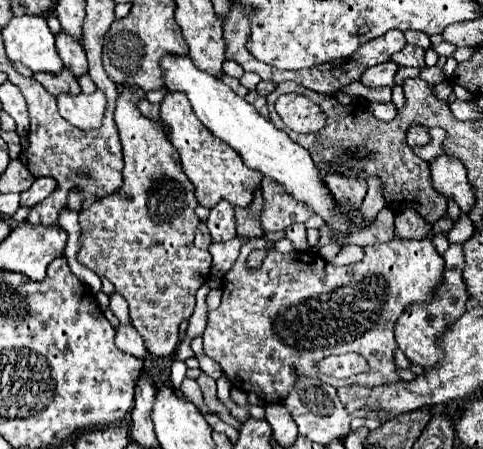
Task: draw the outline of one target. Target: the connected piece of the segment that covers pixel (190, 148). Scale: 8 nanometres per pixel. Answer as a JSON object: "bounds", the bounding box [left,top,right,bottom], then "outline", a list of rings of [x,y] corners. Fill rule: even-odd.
{"bounds":[160,90,262,208],"outline":[[[172,90],[166,92],[164,100],[160,102],[160,122],[164,124],[170,142],[180,154],[184,174],[196,188],[198,204],[212,208],[220,200],[230,200],[232,206],[246,208],[252,202],[254,190],[260,184],[262,176],[246,168],[240,156],[228,144],[212,136],[212,132],[194,116],[194,110],[190,108],[188,98],[182,92],[172,92]]]}

